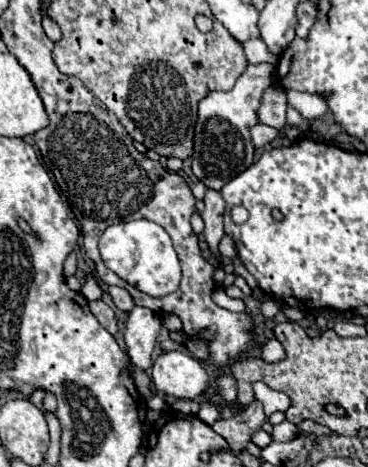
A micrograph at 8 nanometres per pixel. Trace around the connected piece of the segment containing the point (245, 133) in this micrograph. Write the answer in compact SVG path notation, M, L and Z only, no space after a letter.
M268 62L250 64L240 82L234 84L230 92L212 92L198 104L198 122L194 134L194 154L192 170L200 182L212 190L222 190L236 174L244 172L254 162L254 144L250 138L250 128L258 124L258 108L262 104L264 90L274 82L276 68Z

